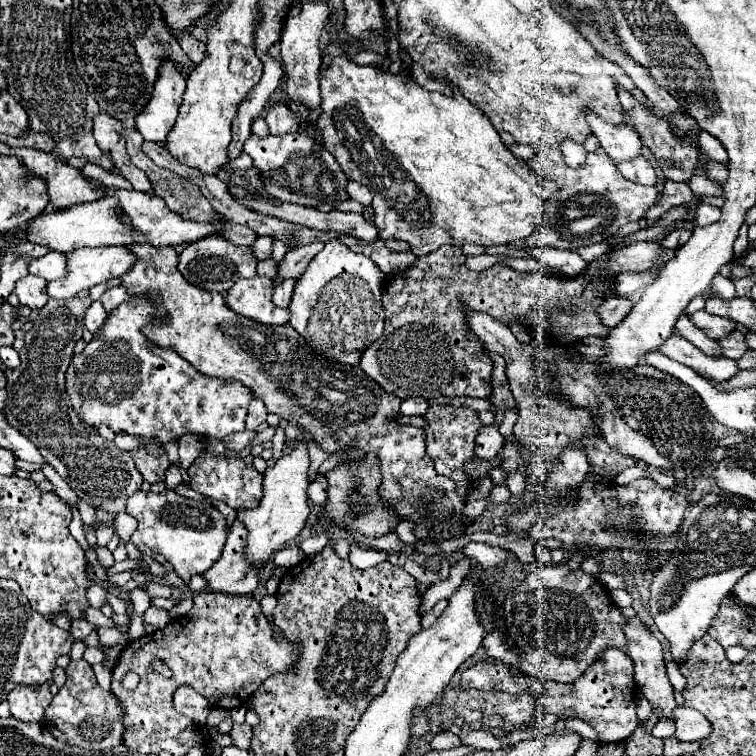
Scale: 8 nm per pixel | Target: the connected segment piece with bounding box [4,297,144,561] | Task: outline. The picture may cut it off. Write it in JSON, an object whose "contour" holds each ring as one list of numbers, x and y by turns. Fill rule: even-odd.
{"contour":[[90,297,50,299,40,309,34,329,24,335,26,345,20,351,20,367,6,369,8,399,4,415,14,429,38,447,42,457,60,473,80,499,114,515,112,529,126,547,128,559,142,561,144,553,130,541,130,535,136,531,136,519,130,517,124,507,126,499,140,489,144,479,140,477,132,455,118,449,114,441,102,439,96,429,88,429,88,425,84,425,68,405,68,397,64,397,64,373,70,365,74,343,82,337,84,309,88,309,90,303]]}

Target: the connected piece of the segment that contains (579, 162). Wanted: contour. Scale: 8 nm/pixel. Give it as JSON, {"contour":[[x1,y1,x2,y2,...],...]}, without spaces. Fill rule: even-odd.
{"contour":[[564,141,562,145,560,145,560,151,562,151,562,155,564,155,564,159,566,159,566,165,570,165,570,167,582,167,584,163,586,163,586,149,584,149,584,145,582,143,578,143,578,141]]}

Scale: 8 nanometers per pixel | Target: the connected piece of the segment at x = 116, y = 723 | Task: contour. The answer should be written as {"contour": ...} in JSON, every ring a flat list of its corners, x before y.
{"contour":[[76,659,70,661,66,675,68,679,64,687,54,695,46,711,46,725,52,731,52,735,58,741,64,741,68,745,78,745,90,751,102,751,120,745,124,735,124,723,122,723,124,713,118,707,116,699,98,685,92,667,84,659]]}

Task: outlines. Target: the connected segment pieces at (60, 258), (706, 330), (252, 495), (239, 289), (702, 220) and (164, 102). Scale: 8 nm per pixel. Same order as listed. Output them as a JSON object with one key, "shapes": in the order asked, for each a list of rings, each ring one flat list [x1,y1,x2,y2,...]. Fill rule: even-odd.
{"shapes":[[[50,251,48,255,32,261,32,265,28,267,30,273,44,277,46,281,56,281,66,277,66,253,56,253]],[[696,311,688,317,710,339,720,339,720,337,728,335,730,331,734,331,734,323,726,317,716,317,716,315,710,315,706,311]],[[204,451,190,467,190,487,206,497,218,499,234,509,254,509,262,501,262,473,258,473,252,465,246,465,242,459,216,457]],[[256,275,252,279,240,279,226,293,226,307,262,325,286,325,290,309,276,307,272,303,272,291,274,281,268,277]],[[700,203,696,207,696,213,694,213,694,225,698,227,706,227,706,225,712,225,720,219,720,209,714,207,714,205,708,205,708,203]],[[164,59,162,63,164,65,160,65,160,75,156,79,152,97,144,111,136,117,136,129,146,141,154,143,160,143,168,137,172,125,176,123,186,89,186,77,182,69,170,59]]]}

